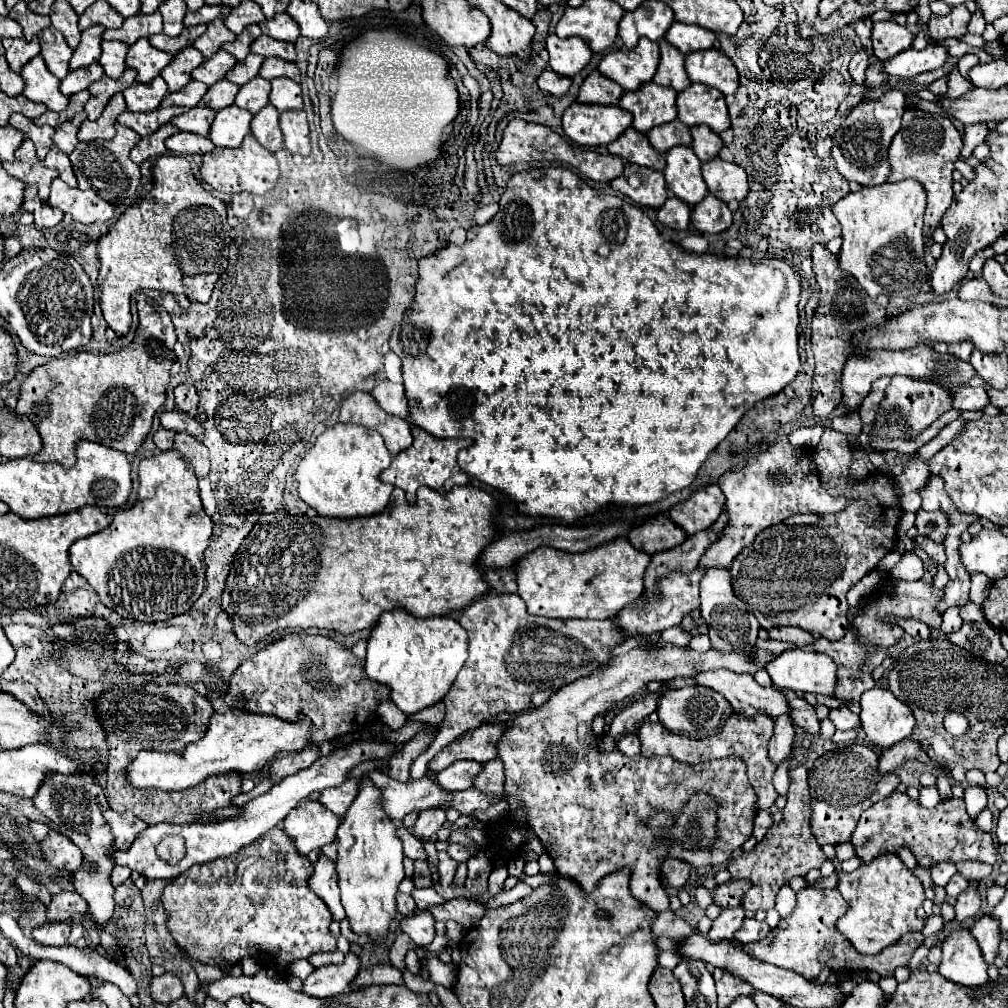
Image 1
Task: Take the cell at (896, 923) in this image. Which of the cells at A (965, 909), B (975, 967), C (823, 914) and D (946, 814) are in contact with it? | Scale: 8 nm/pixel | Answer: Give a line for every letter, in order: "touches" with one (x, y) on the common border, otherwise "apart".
A: apart
B: apart
C: touches (848, 939)
D: touches (879, 856)

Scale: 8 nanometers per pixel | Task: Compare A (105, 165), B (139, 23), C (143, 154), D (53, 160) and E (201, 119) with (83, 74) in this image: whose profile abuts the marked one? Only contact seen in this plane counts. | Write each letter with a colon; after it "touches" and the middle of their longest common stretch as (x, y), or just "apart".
A: apart
B: apart
C: apart
D: apart
E: apart

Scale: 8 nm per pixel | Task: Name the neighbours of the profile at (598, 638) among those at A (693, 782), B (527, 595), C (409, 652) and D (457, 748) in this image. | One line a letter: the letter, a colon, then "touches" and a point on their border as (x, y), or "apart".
A: touches (586, 675)
B: touches (556, 618)
C: touches (464, 661)
D: touches (454, 740)

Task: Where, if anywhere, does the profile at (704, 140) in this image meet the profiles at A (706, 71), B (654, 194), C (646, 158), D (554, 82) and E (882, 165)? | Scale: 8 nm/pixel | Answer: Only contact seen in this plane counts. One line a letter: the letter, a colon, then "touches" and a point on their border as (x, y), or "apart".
A: apart
B: apart
C: apart
D: apart
E: apart

